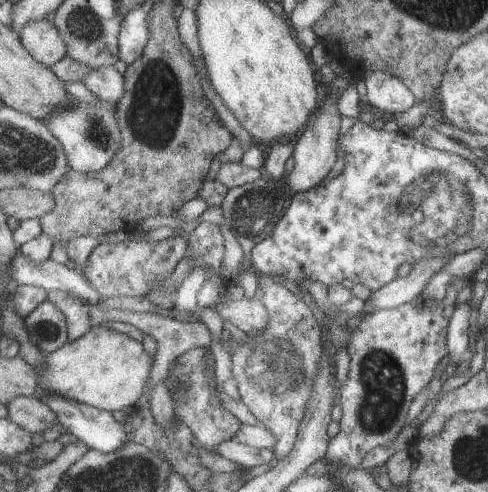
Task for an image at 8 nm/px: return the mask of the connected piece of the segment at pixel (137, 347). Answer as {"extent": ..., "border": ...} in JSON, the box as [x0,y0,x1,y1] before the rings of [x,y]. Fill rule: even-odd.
{"extent":[39,325,154,413],"border":[[[103,325],[94,326],[80,340],[69,342],[46,356],[50,372],[42,370],[39,374],[40,391],[46,388],[48,392],[111,413],[122,411],[134,407],[145,394],[153,362],[154,357],[144,348],[143,342]]]}

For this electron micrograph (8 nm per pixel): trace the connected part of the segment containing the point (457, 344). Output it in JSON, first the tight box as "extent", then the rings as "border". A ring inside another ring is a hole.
{"extent":[447,301,472,367],"border":[[[468,301],[462,302],[455,306],[452,315],[449,317],[447,344],[451,367],[456,367],[468,355],[471,311],[472,304]]]}

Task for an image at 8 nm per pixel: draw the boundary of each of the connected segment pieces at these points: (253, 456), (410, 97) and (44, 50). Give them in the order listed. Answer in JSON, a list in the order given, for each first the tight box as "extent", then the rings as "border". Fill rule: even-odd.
[{"extent":[213,438,276,470],"border":[[[236,438],[220,442],[213,452],[216,452],[224,458],[237,463],[243,470],[248,470],[253,466],[269,463],[276,454],[270,449],[252,448],[246,444],[238,442]]]},{"extent":[364,71,416,114],"border":[[[371,71],[364,78],[367,102],[384,112],[398,114],[406,112],[416,102],[414,94],[402,80],[388,72]]]},{"extent":[20,20,69,66],"border":[[[32,20],[20,33],[26,48],[48,66],[56,66],[69,56],[69,46],[63,33],[52,20]]]}]

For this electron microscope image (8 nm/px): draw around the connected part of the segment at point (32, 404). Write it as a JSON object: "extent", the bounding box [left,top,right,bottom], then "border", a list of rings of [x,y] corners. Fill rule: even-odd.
{"extent":[9,396,61,434],"border":[[[20,396],[9,404],[10,419],[16,421],[32,433],[44,434],[54,425],[61,423],[56,411],[39,396]]]}

